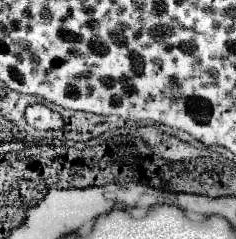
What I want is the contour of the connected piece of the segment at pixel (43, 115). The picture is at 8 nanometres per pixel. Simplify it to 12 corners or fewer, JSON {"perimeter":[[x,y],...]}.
{"perimeter":[[44,104],[26,108],[36,130],[60,130],[64,118]]}

